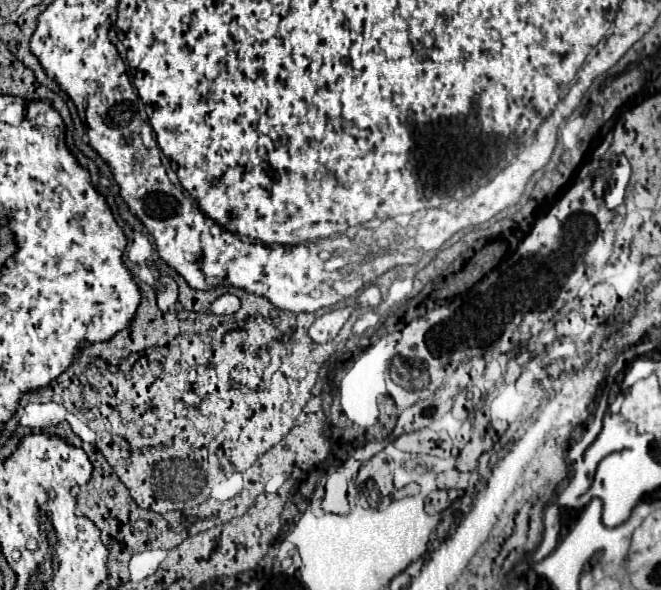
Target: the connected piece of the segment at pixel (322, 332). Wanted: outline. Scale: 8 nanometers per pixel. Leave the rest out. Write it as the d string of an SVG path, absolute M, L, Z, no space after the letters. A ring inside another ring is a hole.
M340 308L340 310L332 310L324 316L320 316L312 328L310 328L310 338L314 342L330 342L336 338L336 334L340 332L340 328L344 326L344 322L348 320L352 308Z

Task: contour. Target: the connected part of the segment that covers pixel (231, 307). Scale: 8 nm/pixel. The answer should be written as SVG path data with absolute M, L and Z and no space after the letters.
M224 294L220 298L216 298L210 306L210 311L213 314L234 314L240 310L240 300L234 294Z

